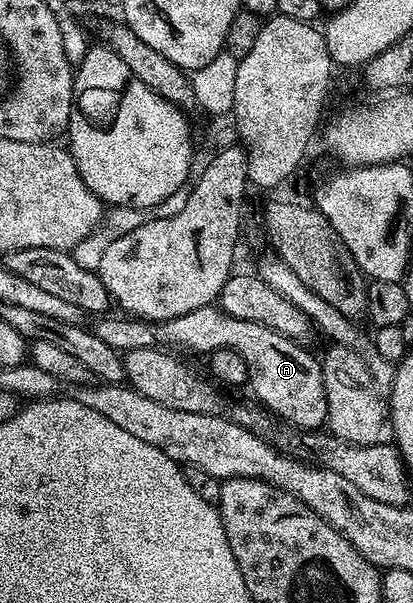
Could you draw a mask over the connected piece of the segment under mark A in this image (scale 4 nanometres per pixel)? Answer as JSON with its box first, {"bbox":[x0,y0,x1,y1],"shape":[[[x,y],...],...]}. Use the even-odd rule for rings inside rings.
{"bbox":[92,306,328,430],"shape":[[[207,306],[157,322],[127,318],[122,314],[110,315],[95,319],[98,321],[92,324],[92,331],[96,338],[108,342],[108,346],[118,349],[119,353],[155,346],[187,348],[190,352],[203,354],[231,348],[236,350],[236,354],[240,354],[240,358],[244,358],[248,366],[248,388],[254,391],[253,399],[258,404],[273,413],[278,420],[295,428],[318,430],[325,425],[328,398],[324,394],[322,365],[319,357],[313,356],[299,341],[284,338],[284,334],[276,334],[276,330],[268,330],[268,326],[232,318],[217,306]]]}

